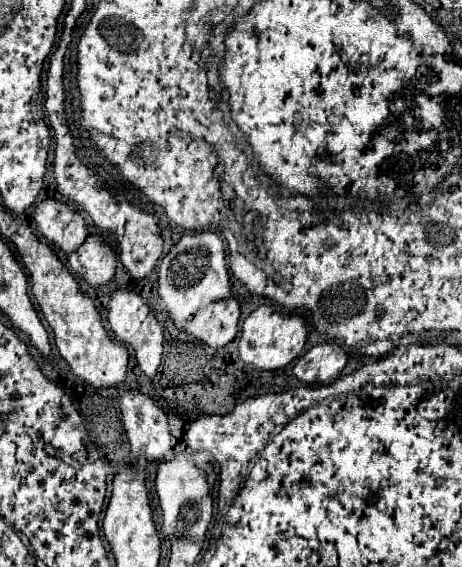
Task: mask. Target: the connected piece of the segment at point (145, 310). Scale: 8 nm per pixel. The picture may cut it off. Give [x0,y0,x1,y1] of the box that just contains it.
[107,288,163,378]

